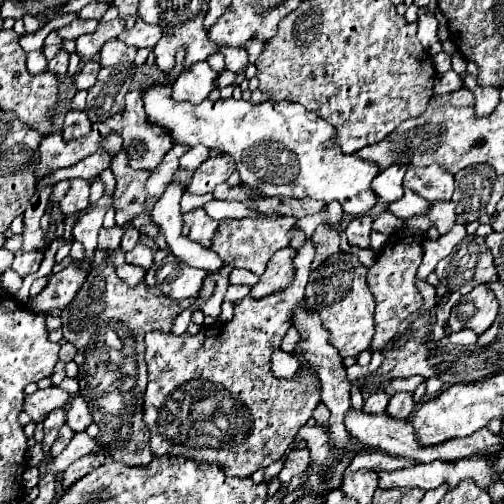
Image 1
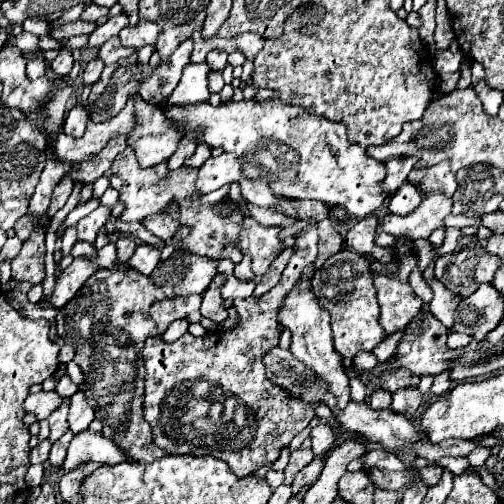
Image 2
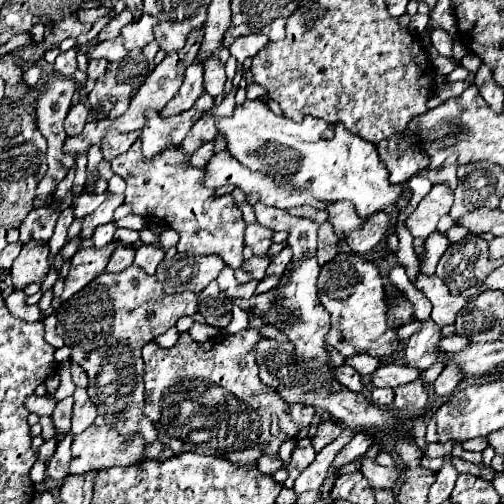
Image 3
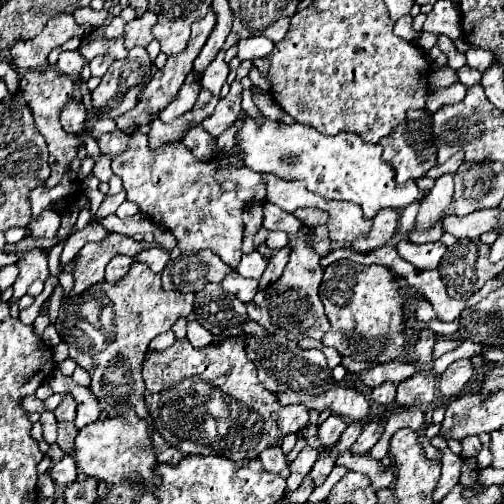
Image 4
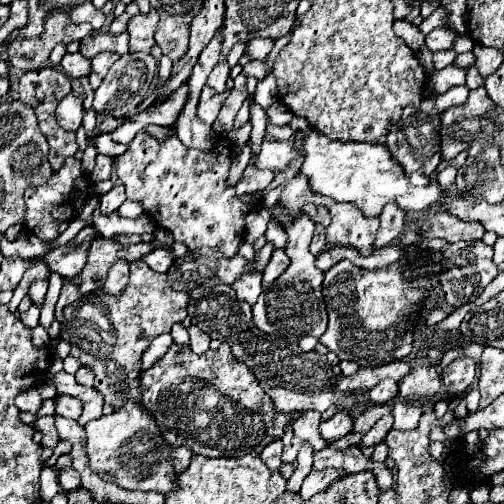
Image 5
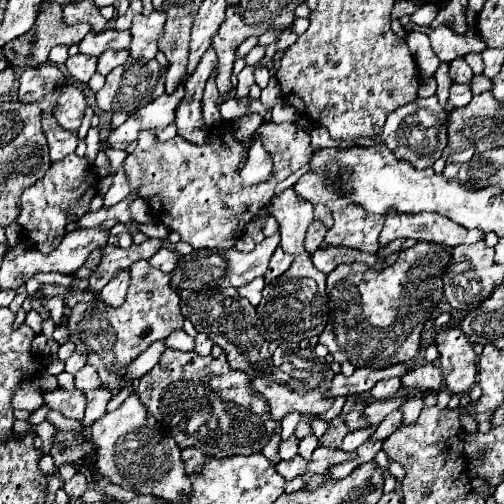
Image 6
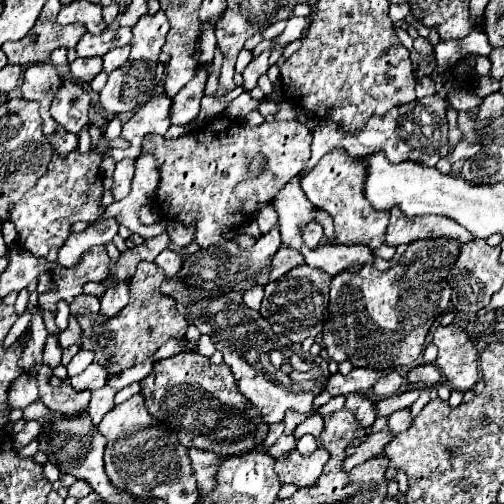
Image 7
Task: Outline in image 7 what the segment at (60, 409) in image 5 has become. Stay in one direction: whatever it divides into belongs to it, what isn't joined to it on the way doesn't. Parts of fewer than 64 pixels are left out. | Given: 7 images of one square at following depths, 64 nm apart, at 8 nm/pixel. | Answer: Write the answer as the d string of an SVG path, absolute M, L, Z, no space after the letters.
M46 364L40 368L38 372L38 390L40 390L40 400L52 410L52 412L60 412L66 416L72 414L80 414L84 408L88 408L88 400L92 396L90 390L84 392L76 392L70 384L62 384L58 388L54 388L50 384L52 378L52 368L48 368Z

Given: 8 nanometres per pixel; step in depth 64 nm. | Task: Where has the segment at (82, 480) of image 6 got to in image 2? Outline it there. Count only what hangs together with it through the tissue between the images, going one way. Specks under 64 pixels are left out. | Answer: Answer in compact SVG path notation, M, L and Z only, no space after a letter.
M68 430L58 442L54 442L54 446L52 446L52 450L50 450L50 458L48 458L52 470L56 470L56 472L62 470L60 464L64 462L64 456L66 456L66 450L68 450L68 444L70 444L72 438L74 438L74 434Z

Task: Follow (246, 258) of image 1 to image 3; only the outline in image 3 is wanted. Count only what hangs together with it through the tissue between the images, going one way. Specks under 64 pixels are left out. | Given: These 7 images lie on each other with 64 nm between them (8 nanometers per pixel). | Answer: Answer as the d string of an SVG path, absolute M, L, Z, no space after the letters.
M250 224L246 226L246 246L252 248L256 256L266 256L270 244L272 244L272 230L260 226L260 224Z

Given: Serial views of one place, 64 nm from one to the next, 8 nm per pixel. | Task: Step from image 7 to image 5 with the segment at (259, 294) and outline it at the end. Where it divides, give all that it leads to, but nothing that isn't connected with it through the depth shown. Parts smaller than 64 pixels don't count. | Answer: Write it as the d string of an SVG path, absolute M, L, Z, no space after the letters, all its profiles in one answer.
M250 274L250 276L244 276L240 280L236 280L232 284L232 288L236 290L238 298L246 300L248 304L254 304L258 300L258 296L263 292L262 287L262 274Z

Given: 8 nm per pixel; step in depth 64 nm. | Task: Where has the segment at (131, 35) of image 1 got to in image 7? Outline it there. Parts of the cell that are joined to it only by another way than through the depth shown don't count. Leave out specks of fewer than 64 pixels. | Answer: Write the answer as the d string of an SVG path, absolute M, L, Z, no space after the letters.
M160 10L156 14L142 16L132 28L132 34L130 60L158 60L168 34L166 14Z

